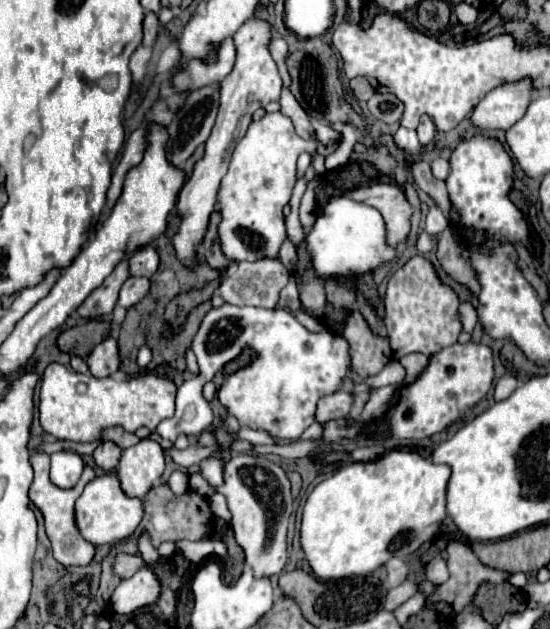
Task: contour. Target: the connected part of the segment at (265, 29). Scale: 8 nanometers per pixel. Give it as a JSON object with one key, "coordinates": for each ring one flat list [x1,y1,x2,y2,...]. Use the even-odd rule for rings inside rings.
{"coordinates":[[250,18,234,34,236,66,220,82,220,108,218,108,218,118,212,128,212,134,206,140,206,154,200,162,196,162,192,176,188,178,188,182,184,184,178,196,178,212,182,216,182,224,180,224,178,234,174,236,174,248,176,248,180,262,184,262,186,266,194,266,198,262,198,246,202,244,208,218,216,208,216,194,220,188,220,180,224,178,224,172,228,170,228,162,230,162,230,156,236,144,242,140,248,124,252,122,254,110,280,98,282,80,278,74,276,62,272,60,268,52,270,40,272,40,270,24,258,18]]}

